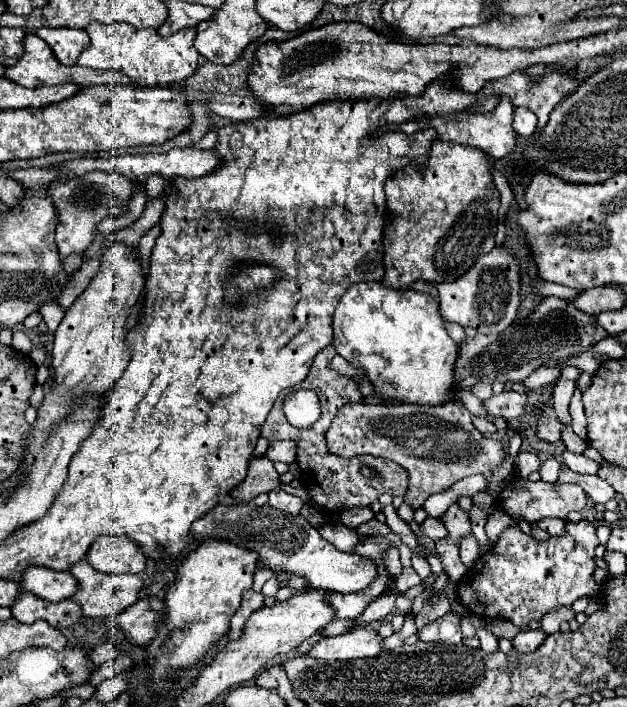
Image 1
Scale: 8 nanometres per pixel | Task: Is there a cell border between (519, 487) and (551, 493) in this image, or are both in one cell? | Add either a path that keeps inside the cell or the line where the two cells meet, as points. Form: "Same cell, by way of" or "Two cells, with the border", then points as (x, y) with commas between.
Same cell, by way of (523, 485)

